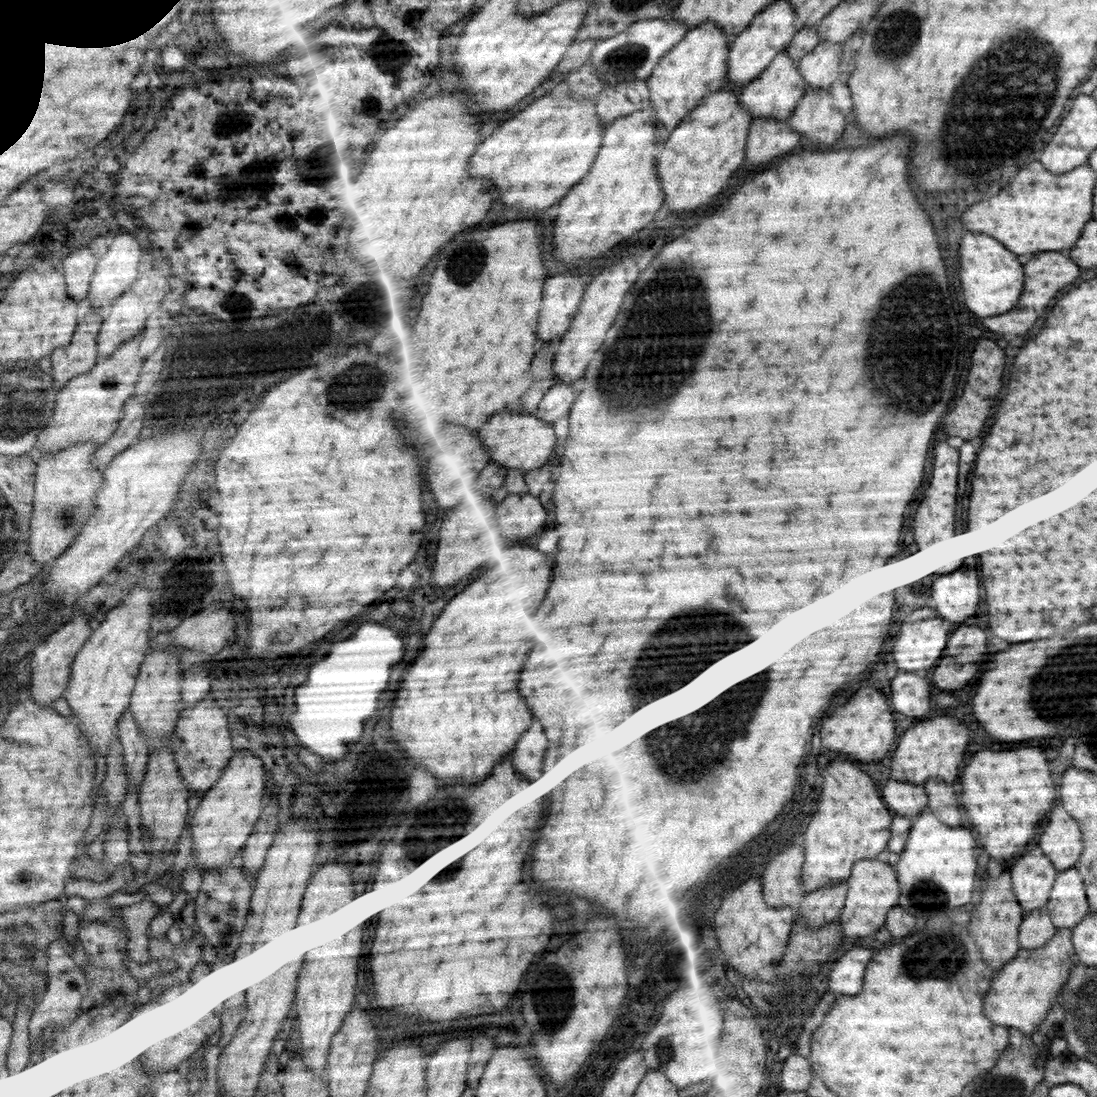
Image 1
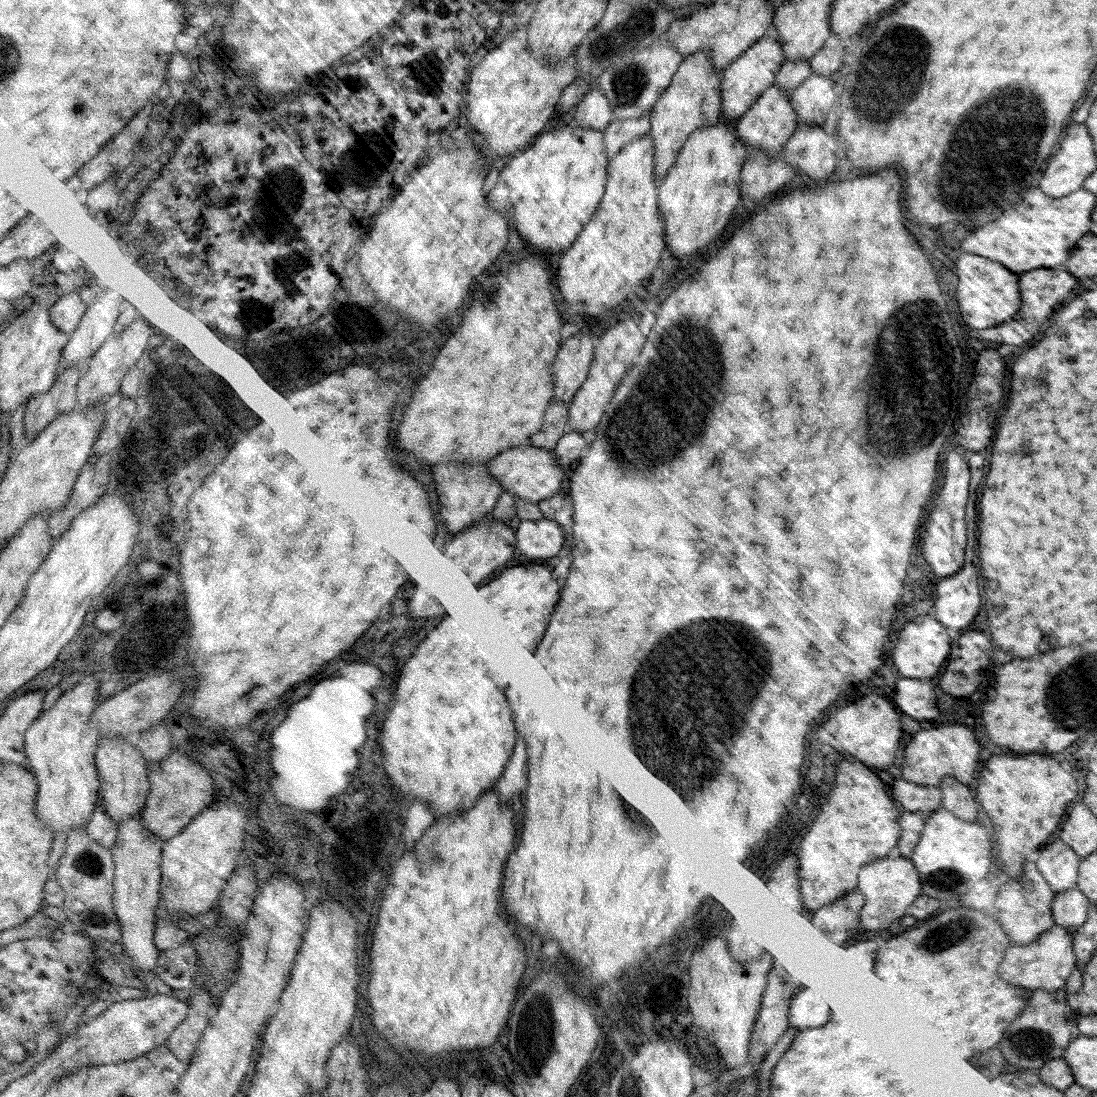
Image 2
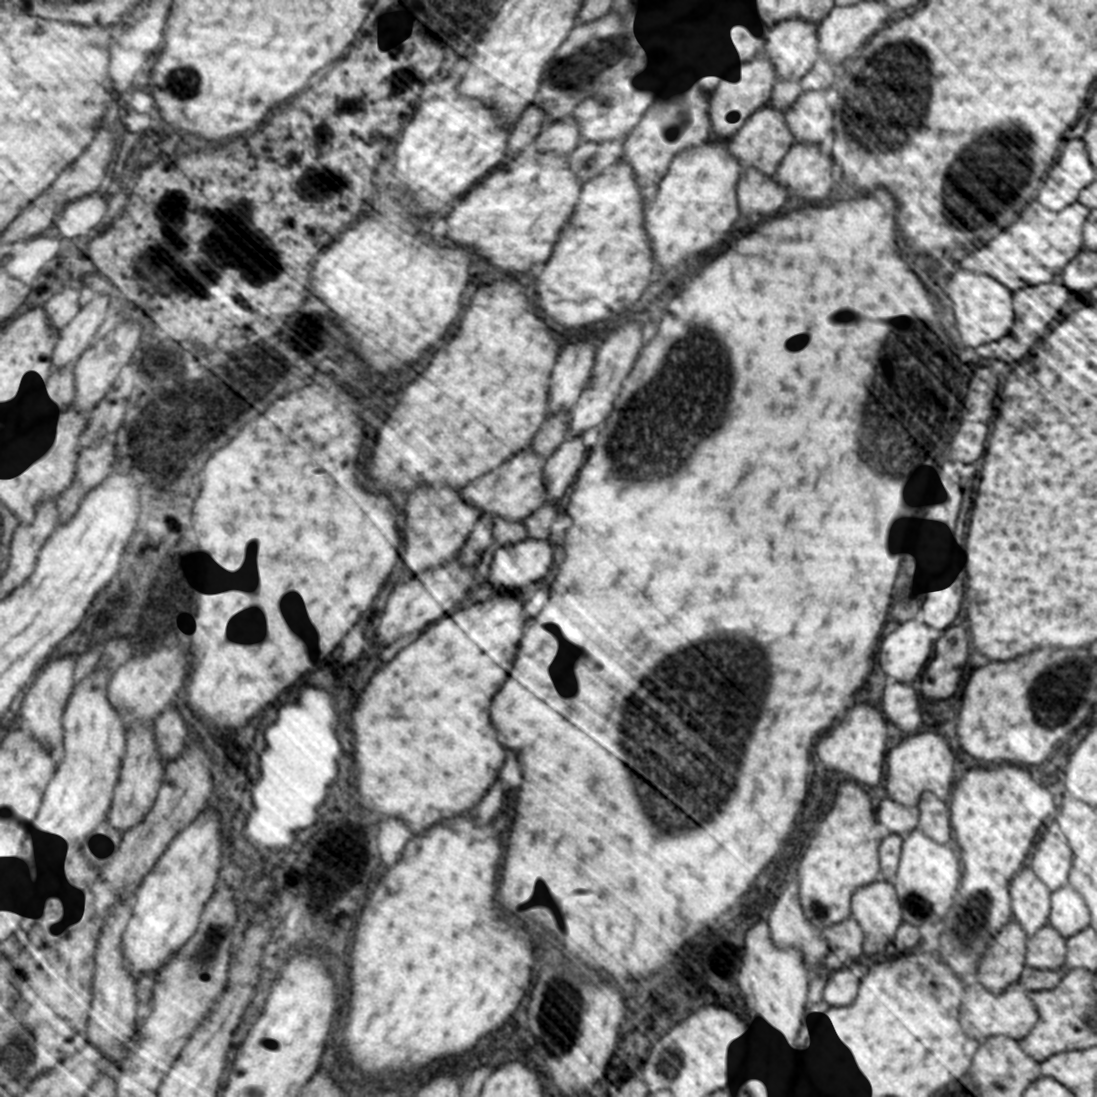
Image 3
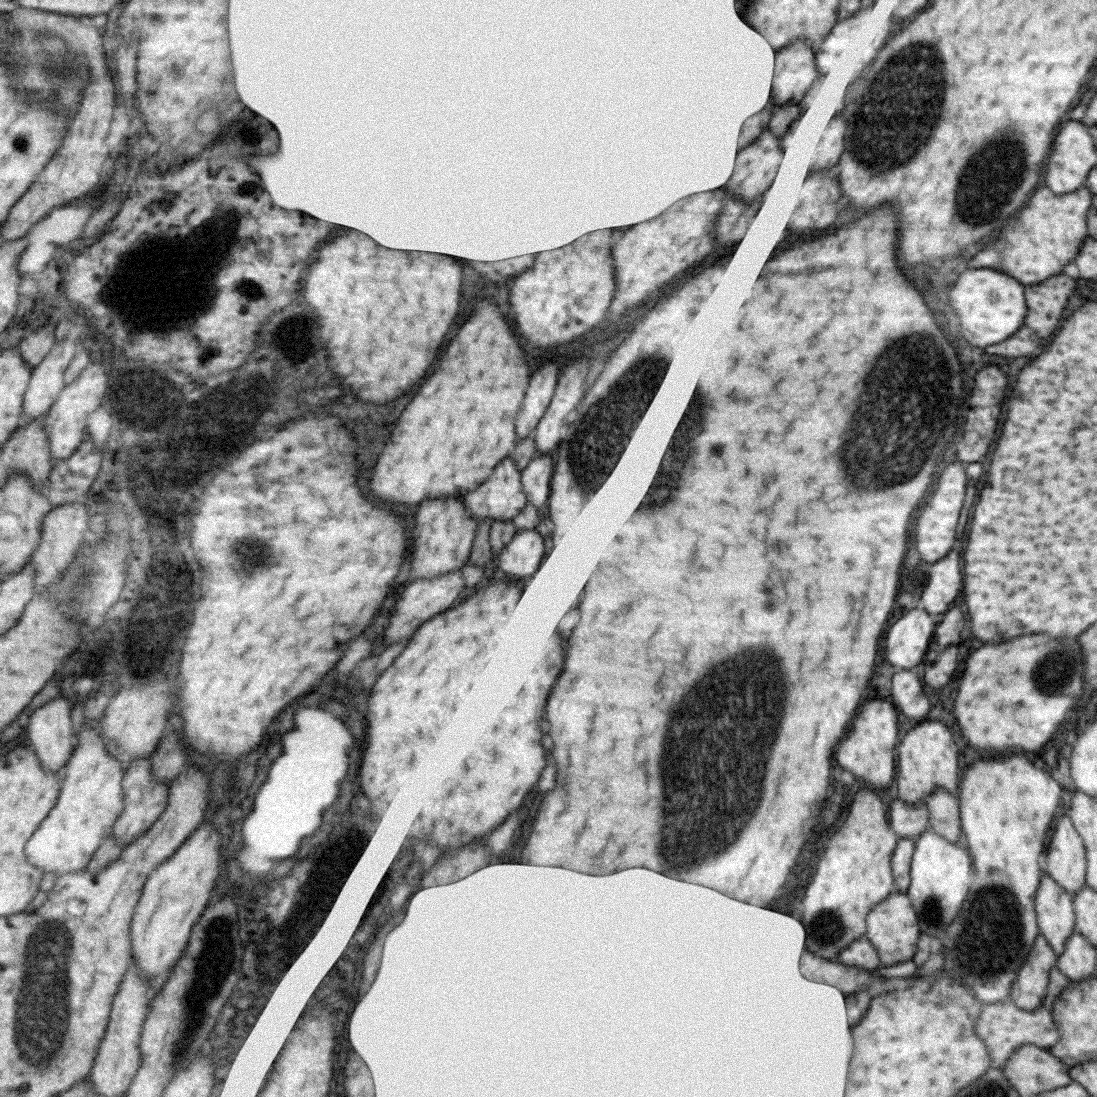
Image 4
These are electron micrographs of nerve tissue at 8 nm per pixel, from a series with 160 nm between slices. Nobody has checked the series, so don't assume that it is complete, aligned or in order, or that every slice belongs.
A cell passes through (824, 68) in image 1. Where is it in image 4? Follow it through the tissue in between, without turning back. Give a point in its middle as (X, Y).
(825, 145)

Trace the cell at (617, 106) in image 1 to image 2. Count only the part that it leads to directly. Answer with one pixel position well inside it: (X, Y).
(618, 133)

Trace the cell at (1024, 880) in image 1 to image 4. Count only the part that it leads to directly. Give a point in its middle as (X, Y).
(1055, 918)

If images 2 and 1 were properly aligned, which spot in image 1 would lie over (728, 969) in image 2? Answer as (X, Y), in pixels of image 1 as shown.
(759, 931)

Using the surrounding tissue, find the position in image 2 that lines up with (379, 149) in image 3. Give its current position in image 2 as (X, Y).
(429, 122)

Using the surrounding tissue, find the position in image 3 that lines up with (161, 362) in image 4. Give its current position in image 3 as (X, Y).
(175, 345)

